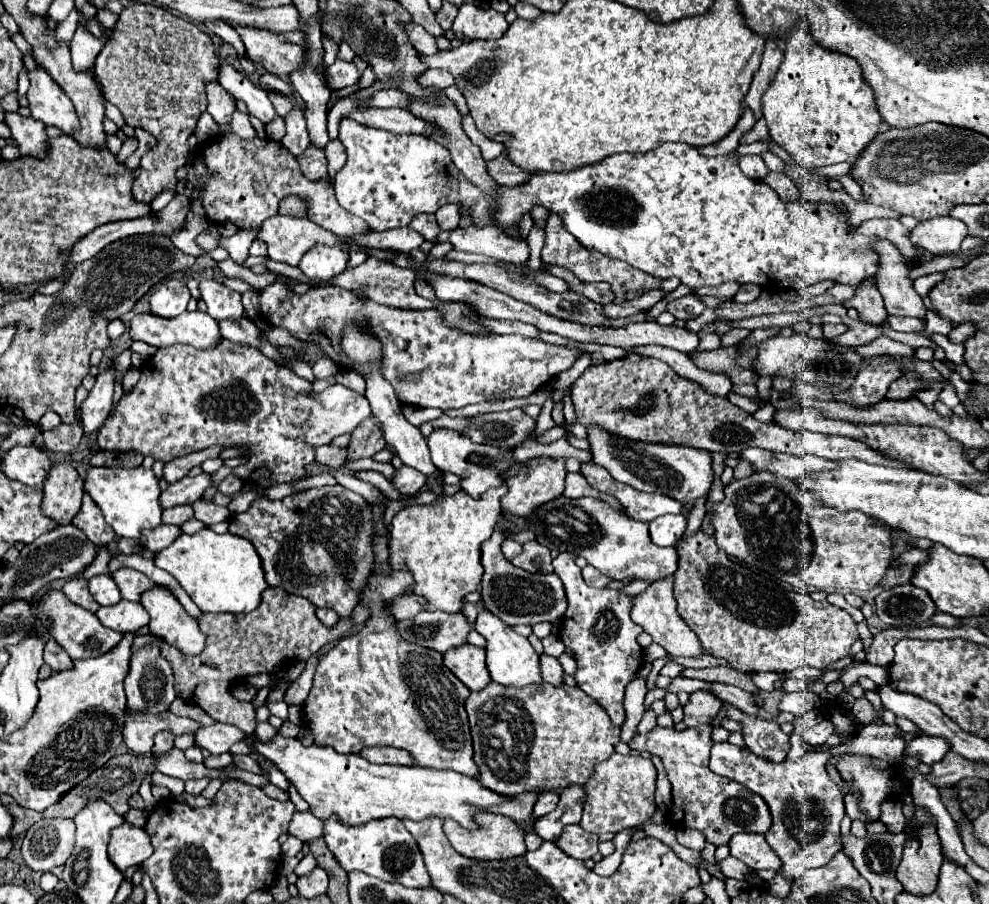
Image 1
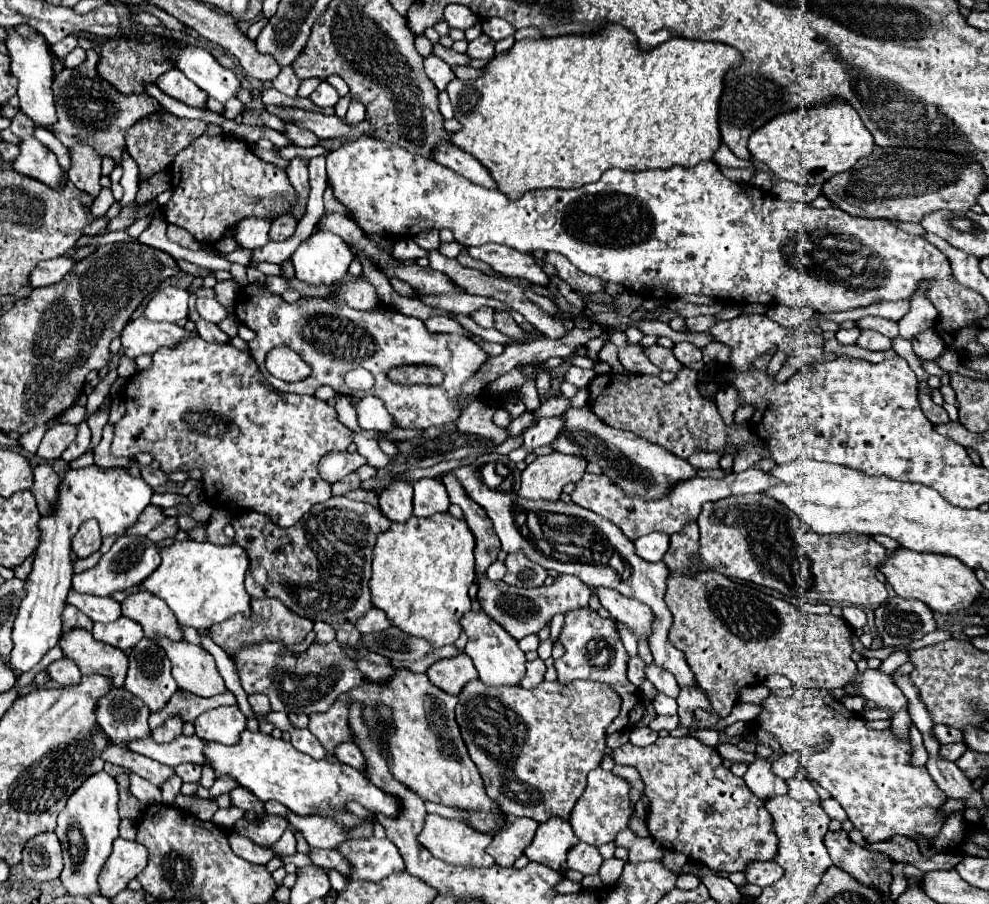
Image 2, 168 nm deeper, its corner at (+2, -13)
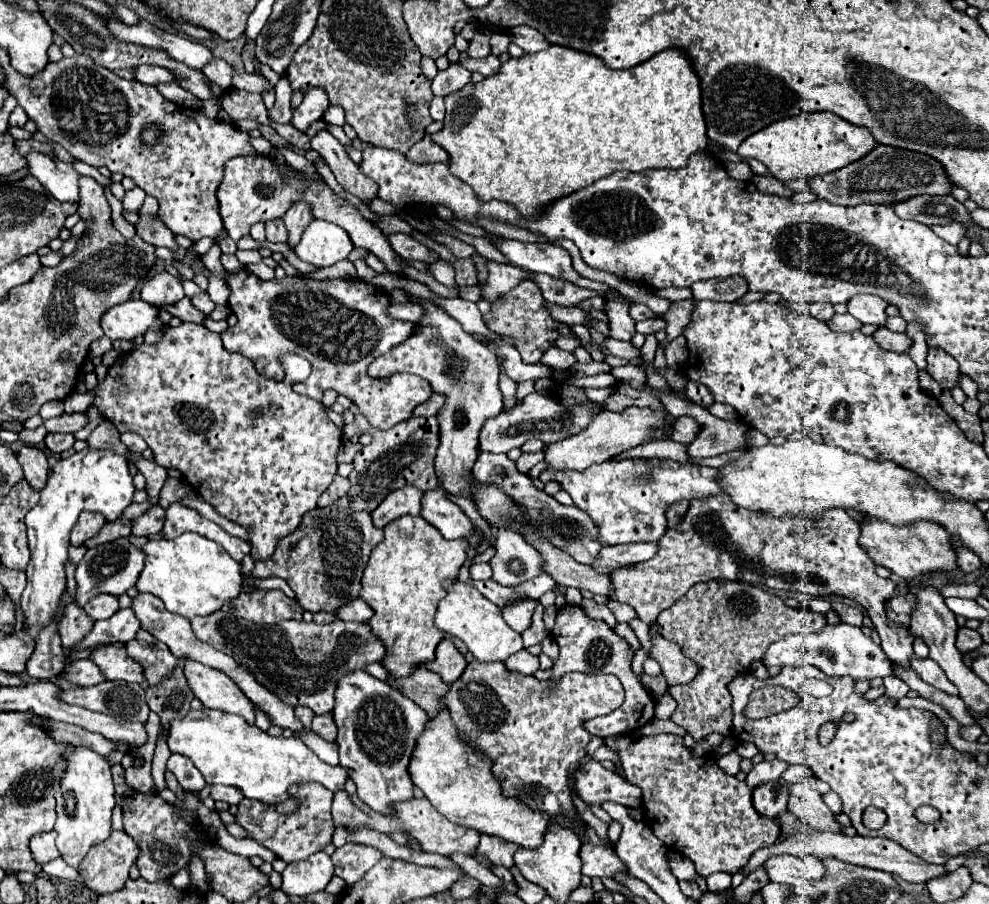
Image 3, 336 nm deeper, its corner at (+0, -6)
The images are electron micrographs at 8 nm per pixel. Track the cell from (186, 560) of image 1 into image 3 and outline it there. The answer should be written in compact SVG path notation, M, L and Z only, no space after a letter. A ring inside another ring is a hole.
M188 532L174 540L150 540L140 550L146 554L146 562L136 588L138 592L148 592L160 598L168 612L192 620L196 616L208 616L210 612L220 610L222 602L240 594L240 564L232 560L220 544L200 534Z

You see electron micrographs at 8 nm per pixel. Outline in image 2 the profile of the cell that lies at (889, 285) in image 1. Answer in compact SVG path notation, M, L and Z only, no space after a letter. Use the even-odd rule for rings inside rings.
M924 329L912 337L912 349L918 357L934 361L942 353L944 343L942 339L938 339L938 333L934 329Z

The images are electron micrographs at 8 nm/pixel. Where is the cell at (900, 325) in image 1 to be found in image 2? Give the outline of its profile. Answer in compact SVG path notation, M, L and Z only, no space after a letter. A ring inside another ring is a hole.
M864 317L856 323L860 329L874 329L882 335L886 335L888 339L896 339L898 337L898 323L890 321L890 319L882 319L882 317Z

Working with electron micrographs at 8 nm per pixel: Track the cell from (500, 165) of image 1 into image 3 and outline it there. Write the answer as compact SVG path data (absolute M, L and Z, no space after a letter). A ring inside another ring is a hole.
M426 134L420 142L416 142L410 150L408 150L408 160L416 162L416 164L432 164L432 162L448 162L448 154L430 140L430 136Z

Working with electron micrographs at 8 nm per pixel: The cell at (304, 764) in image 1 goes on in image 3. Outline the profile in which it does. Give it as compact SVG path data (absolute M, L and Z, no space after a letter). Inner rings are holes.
M190 710L184 718L172 720L166 744L170 752L190 758L208 784L236 786L244 798L262 804L286 802L288 788L296 782L320 782L328 790L342 790L348 778L348 770L322 762L300 738L272 738L258 726L248 726L240 716L222 710Z

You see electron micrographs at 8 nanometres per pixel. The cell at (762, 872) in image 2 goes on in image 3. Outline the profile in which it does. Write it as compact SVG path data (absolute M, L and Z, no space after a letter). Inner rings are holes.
M790 854L772 856L764 864L764 868L772 882L792 884L792 886L806 884L808 880L820 880L824 876L824 864L814 856L808 858L790 856Z

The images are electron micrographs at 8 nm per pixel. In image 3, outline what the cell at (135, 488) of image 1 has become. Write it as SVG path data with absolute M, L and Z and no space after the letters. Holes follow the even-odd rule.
M84 448L82 452L74 452L70 458L62 458L54 464L46 486L42 488L42 500L26 514L28 526L28 542L30 542L30 564L26 568L28 584L22 594L22 610L24 610L24 632L30 636L38 636L40 628L52 622L60 596L66 590L64 564L68 558L70 546L70 530L76 524L80 512L100 512L110 522L120 516L120 512L132 504L136 488L132 484L132 476L128 472L128 460L112 450L94 450Z

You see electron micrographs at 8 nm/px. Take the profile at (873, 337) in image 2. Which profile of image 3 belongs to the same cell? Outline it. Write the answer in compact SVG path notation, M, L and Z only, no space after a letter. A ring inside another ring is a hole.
M878 328L874 334L874 340L884 348L884 350L890 350L890 352L908 352L908 348L912 346L912 340L906 336L906 334L896 334L896 332L890 332L888 328Z

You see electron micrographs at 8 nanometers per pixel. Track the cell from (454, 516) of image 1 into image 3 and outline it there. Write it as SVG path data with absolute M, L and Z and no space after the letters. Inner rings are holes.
M420 516L400 518L400 520L394 520L392 524L388 524L388 528L384 528L384 540L372 550L370 560L364 568L364 576L360 580L362 582L360 598L364 602L368 602L368 606L374 610L372 620L366 620L366 624L370 626L372 632L376 632L376 636L384 644L386 654L380 660L380 664L394 678L408 678L414 672L414 668L424 666L426 662L430 662L434 658L434 650L440 644L440 640L444 638L444 632L440 632L434 626L436 604L446 594L442 588L442 582L458 578L458 570L468 558L466 548L468 548L466 540L444 540L440 536L440 532L436 532L436 528L432 528L432 524L428 524Z

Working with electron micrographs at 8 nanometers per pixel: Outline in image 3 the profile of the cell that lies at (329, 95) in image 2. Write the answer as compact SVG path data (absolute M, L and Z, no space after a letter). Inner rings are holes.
M312 88L308 90L308 94L304 96L302 104L292 112L292 120L290 124L298 130L298 132L306 132L306 128L320 120L322 114L328 110L328 98L324 94L322 88Z

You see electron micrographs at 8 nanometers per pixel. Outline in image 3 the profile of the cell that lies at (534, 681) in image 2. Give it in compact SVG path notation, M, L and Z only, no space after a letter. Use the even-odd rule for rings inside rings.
M520 650L514 656L510 656L508 660L504 660L504 666L510 672L520 672L520 674L534 674L538 670L538 656L530 654L528 650Z

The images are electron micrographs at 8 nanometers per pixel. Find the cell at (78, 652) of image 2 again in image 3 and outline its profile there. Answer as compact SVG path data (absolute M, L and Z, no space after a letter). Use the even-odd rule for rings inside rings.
M100 646L90 654L90 660L104 672L108 680L124 680L144 684L144 672L136 660L132 660L124 646Z

